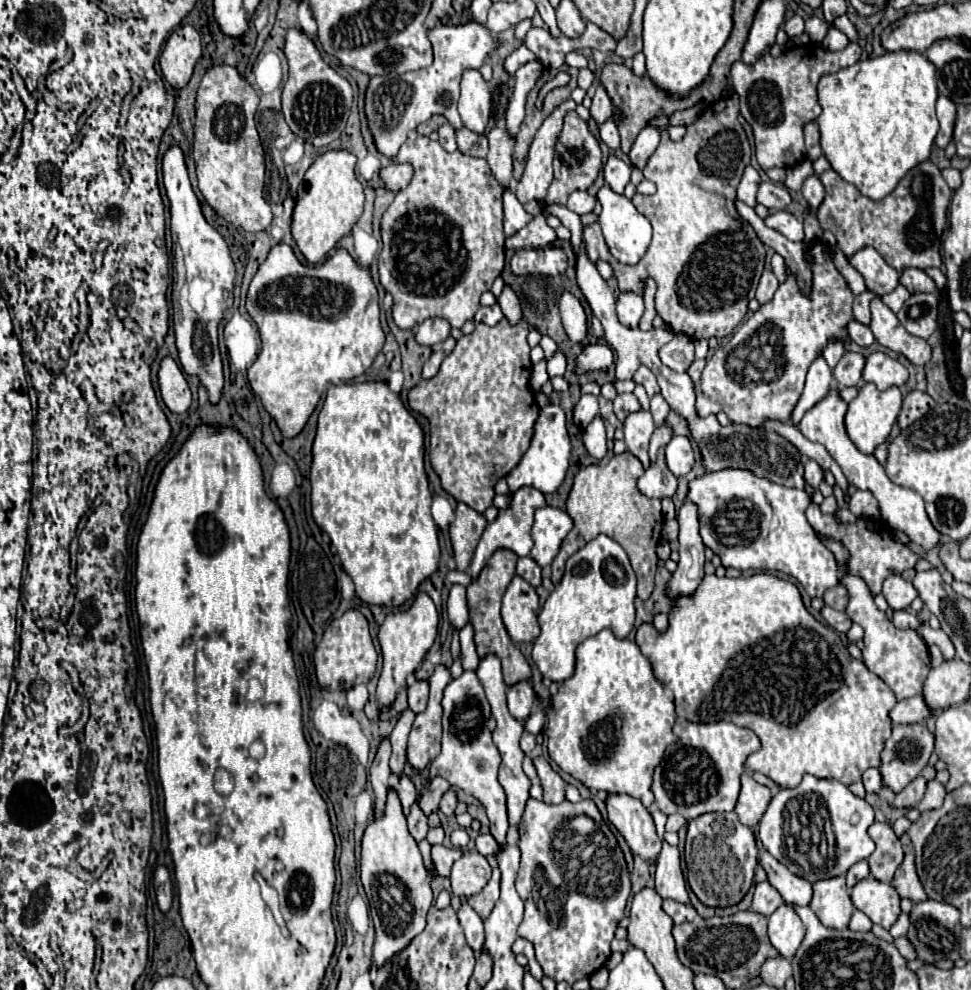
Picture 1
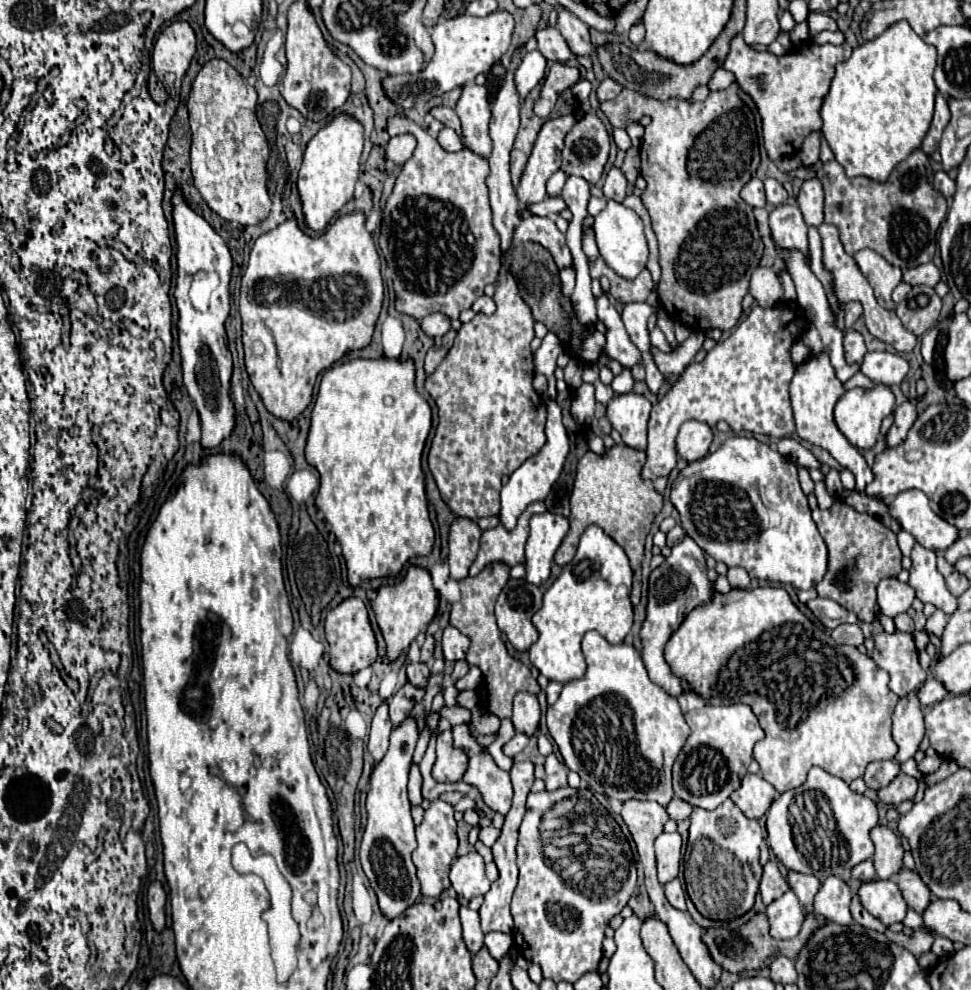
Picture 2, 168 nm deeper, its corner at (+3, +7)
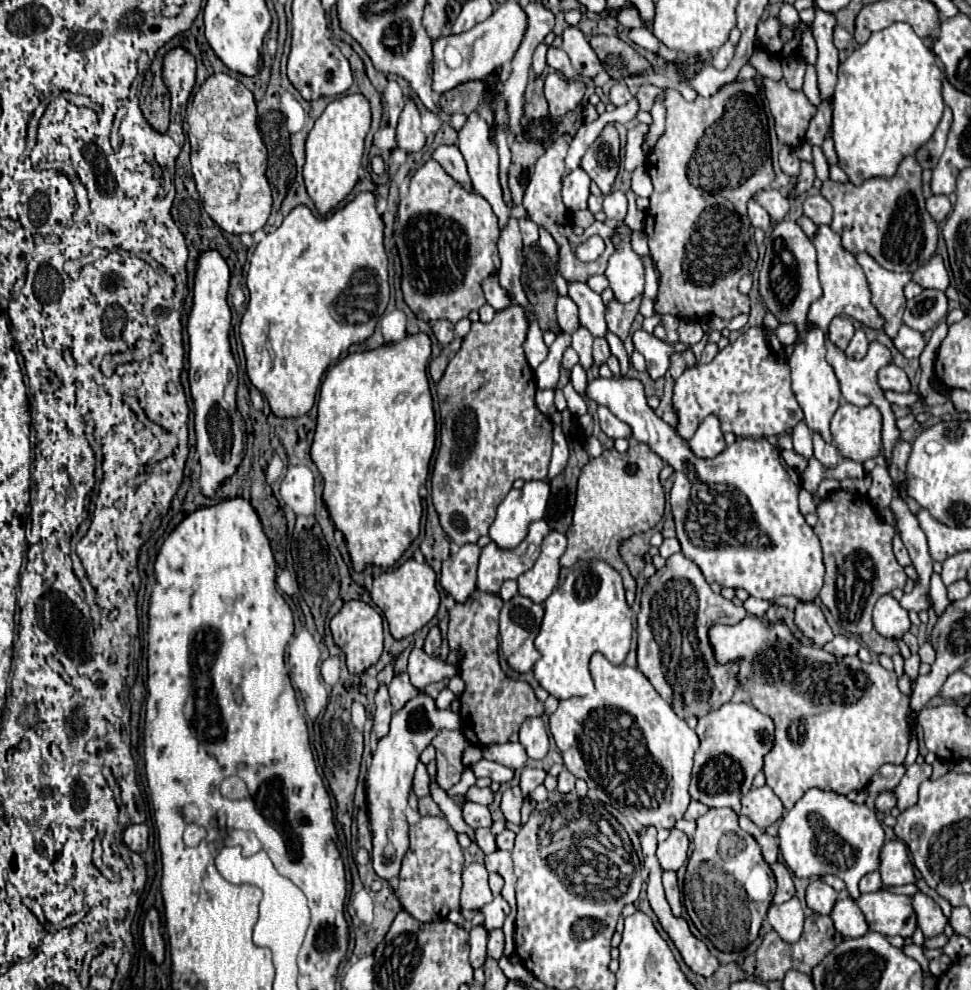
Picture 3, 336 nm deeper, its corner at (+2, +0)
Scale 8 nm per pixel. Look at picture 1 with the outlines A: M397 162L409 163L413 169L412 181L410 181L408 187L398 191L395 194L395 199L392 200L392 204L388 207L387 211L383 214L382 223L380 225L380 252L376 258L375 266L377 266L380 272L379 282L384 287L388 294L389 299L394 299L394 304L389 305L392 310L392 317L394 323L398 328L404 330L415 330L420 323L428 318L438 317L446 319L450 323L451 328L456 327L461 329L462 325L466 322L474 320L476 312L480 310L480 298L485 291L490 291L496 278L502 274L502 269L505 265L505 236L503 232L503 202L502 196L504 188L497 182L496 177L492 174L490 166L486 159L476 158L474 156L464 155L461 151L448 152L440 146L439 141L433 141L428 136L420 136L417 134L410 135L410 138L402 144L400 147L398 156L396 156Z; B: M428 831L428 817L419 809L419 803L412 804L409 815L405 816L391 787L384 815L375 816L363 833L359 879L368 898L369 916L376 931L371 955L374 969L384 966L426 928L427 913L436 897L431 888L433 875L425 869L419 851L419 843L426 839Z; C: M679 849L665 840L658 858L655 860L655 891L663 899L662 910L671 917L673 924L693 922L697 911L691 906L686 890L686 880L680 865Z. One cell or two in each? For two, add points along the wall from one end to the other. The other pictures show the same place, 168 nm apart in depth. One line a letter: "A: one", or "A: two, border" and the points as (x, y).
A: one
B: two, border (407, 816), (407, 831), (418, 844)
C: two, border (663, 900), (671, 898), (690, 906)

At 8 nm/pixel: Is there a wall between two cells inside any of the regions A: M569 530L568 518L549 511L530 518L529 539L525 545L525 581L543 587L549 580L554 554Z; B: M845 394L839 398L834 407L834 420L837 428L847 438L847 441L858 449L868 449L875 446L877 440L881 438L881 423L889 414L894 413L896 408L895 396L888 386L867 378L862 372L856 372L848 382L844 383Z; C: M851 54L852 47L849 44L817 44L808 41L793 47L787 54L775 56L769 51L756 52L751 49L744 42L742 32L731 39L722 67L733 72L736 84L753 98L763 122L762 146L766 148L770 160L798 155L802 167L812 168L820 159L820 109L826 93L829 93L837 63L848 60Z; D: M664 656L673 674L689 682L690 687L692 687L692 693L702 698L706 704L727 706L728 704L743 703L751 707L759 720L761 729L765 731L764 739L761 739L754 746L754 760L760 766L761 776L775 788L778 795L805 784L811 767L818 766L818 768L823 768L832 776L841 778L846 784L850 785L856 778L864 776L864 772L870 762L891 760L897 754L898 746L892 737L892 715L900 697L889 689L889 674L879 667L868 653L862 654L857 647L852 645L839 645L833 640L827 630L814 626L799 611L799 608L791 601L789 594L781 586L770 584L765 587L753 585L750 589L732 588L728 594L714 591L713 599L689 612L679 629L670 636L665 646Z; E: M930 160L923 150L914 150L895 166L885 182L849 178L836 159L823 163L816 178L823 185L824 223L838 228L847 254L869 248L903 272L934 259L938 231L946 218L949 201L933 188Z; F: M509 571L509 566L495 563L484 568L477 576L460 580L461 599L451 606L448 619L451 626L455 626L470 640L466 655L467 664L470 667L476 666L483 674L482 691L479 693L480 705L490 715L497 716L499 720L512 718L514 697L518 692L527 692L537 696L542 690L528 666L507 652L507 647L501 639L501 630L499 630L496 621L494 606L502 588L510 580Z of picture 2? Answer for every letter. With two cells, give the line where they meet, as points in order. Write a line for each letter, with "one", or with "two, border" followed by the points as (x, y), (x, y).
A: one
B: two, border (876, 385), (872, 388), (856, 386), (846, 390)
C: two, border (819, 132), (812, 131), (802, 141), (798, 154)
D: one
E: one
F: one

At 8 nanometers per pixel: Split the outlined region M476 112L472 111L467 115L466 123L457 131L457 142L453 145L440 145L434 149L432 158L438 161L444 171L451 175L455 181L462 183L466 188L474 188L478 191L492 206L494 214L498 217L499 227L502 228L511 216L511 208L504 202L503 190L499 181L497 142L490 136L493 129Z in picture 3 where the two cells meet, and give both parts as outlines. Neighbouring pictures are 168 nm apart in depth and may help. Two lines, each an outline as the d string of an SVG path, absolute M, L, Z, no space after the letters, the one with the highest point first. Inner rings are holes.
M472 111L467 115L468 119L466 119L466 123L457 131L456 144L458 144L464 162L467 165L468 176L470 176L472 188L478 191L478 193L490 203L494 210L494 214L498 217L499 227L502 228L503 224L506 224L508 218L511 216L511 208L504 202L503 190L499 181L497 142L490 136L493 129L490 128L484 118L481 118L476 112L477 111Z
M458 144L440 145L434 149L432 158L438 161L448 175L451 175L455 181L462 183L464 187L472 189L470 176L468 176L467 165L464 162L463 155Z

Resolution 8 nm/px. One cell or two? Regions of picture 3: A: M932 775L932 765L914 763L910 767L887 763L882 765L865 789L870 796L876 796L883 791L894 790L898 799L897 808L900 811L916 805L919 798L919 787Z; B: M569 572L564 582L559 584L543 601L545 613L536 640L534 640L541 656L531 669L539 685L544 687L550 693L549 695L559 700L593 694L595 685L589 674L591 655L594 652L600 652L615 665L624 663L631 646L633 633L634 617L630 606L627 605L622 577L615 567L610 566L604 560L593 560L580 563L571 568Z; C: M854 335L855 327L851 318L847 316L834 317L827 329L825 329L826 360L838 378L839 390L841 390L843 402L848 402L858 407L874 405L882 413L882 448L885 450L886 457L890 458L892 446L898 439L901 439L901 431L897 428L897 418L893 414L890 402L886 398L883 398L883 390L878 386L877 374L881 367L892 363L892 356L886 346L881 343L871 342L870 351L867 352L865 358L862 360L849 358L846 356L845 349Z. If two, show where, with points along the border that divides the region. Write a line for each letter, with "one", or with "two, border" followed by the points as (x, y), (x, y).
A: two, border (906, 768), (900, 779), (892, 789)
B: one
C: two, border (827, 329), (829, 338), (844, 350)

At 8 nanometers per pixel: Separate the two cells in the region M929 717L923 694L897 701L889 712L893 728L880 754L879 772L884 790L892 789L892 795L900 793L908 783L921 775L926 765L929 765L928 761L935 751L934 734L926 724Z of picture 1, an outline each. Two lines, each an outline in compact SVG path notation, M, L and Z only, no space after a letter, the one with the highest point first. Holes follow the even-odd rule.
M923 694L897 701L889 712L889 718L893 726L911 723L925 724L929 717L928 706L924 701Z
M926 723L893 726L890 738L885 741L880 754L879 772L884 790L892 789L892 795L900 793L908 783L921 775L926 765L929 765L928 761L933 751L935 751L935 738Z

